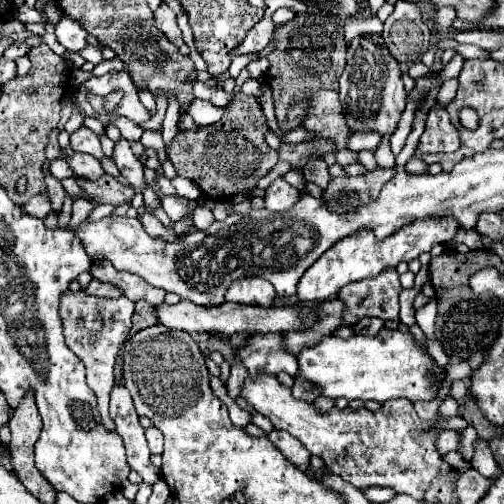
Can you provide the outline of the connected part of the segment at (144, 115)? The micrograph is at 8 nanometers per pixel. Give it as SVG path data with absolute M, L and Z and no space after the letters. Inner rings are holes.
M109 72L101 78L93 76L83 82L77 94L77 104L87 116L95 116L103 124L115 116L127 116L139 124L151 116L139 104L137 96L138 90L127 72Z

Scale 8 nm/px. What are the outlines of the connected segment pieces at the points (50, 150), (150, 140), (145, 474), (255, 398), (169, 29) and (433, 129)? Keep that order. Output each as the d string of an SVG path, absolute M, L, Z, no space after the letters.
M56 128L51 132L49 136L49 142L45 150L46 159L48 159L47 161L49 162L52 162L59 157L63 157L65 159L68 158L68 155L61 152L61 147L57 140L58 135L59 130Z
M145 131L140 141L144 145L144 147L146 148L152 147L157 151L157 158L159 159L160 167L156 171L156 179L159 178L160 176L163 176L164 172L162 169L162 163L167 157L167 154L165 151L162 134L160 132Z
M117 384L111 392L109 414L117 426L117 432L123 436L127 448L127 462L131 470L135 470L143 478L143 482L155 484L161 478L161 472L149 462L149 446L145 440L145 430L139 424L139 416L135 414L131 394L121 384Z
M257 376L247 378L241 396L263 416L267 416L275 428L289 432L297 438L311 454L319 456L327 470L339 474L359 490L371 486L393 488L423 500L423 494L431 486L433 478L453 474L453 466L443 460L443 454L437 452L437 434L443 432L439 420L423 420L413 410L411 400L393 400L385 402L377 412L365 408L359 410L337 410L329 414L319 414L313 404L295 400L291 390L275 376Z
M161 2L161 6L155 10L155 22L157 22L157 28L167 36L167 40L171 44L175 44L175 46L183 44L183 36L181 36L181 30L177 26L175 12L165 2Z
M435 106L427 114L425 132L419 138L415 158L423 158L425 154L437 154L437 152L455 152L459 148L459 130L451 124L447 110Z

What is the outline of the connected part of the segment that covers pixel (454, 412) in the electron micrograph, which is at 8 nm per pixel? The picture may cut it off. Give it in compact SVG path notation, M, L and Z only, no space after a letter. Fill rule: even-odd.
M451 395L445 398L438 411L441 415L448 417L458 416L460 413L458 403Z

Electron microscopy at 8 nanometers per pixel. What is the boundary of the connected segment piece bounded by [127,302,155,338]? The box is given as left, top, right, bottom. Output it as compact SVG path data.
M135 302L135 312L133 312L133 318L131 318L131 330L129 330L127 338L131 338L139 330L149 328L153 324L155 324L155 308L147 306L147 302Z

